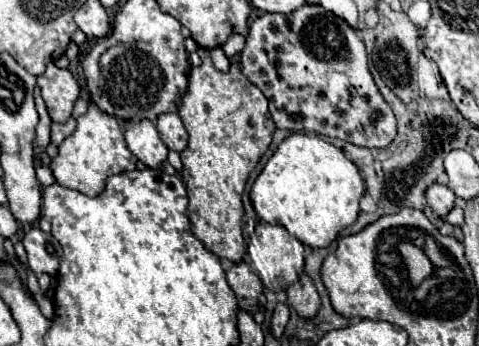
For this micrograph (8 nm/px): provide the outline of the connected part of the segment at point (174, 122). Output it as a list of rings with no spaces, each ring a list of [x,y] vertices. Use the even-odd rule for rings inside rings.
[[[161,114],[157,118],[157,132],[169,150],[183,152],[187,146],[187,132],[179,114]]]

